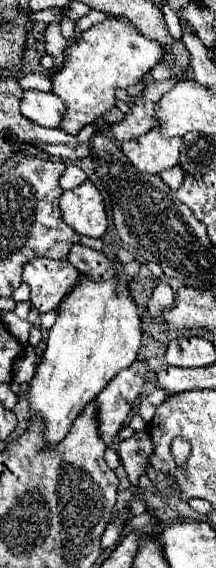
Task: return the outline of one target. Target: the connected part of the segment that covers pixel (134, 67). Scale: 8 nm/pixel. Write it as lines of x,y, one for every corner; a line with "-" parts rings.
105,18
103,22
85,30
71,54
67,54
65,66
53,76
53,94
57,94
65,106
63,130
77,134
83,126
97,122
105,112
117,106
117,90
127,90
139,84
149,70
153,70
165,50
157,40
143,36
127,18

